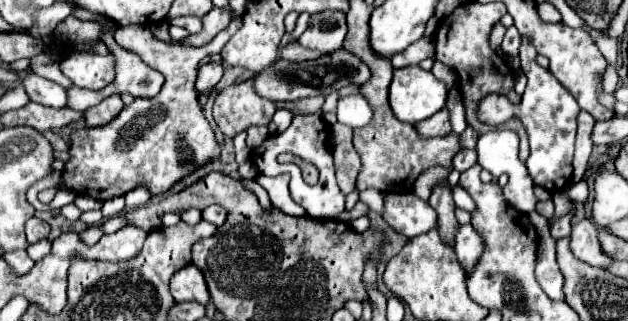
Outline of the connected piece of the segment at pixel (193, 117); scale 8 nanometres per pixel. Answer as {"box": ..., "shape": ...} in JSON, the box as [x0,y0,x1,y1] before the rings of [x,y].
{"box":[62,17,242,200],"shape":[[[242,17],[230,22],[215,38],[202,48],[166,44],[156,40],[144,26],[116,26],[114,40],[136,52],[148,66],[162,72],[166,82],[154,98],[136,98],[110,124],[98,128],[78,128],[72,132],[70,160],[62,172],[62,186],[94,200],[110,200],[126,192],[146,186],[152,196],[168,192],[178,180],[194,170],[220,158],[220,146],[208,120],[198,104],[194,88],[198,62],[210,54],[219,54],[229,39],[242,26]]]}

